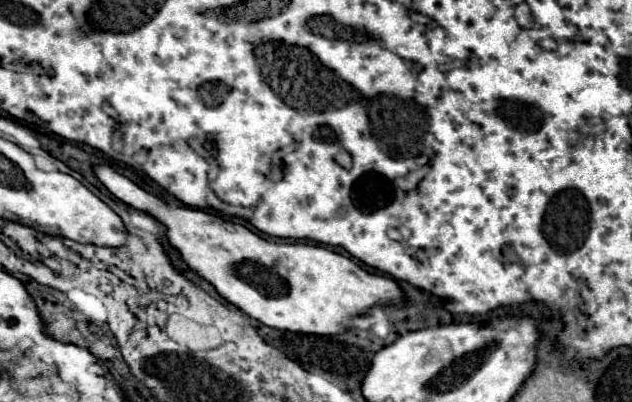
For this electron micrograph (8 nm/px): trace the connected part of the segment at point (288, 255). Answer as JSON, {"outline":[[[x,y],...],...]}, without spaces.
{"outline":[[[95,165],[93,173],[119,201],[149,213],[165,225],[169,245],[179,251],[189,271],[209,281],[223,299],[267,327],[293,333],[335,335],[347,331],[343,325],[345,319],[357,317],[373,305],[399,305],[403,301],[403,293],[393,279],[371,275],[349,257],[327,247],[267,241],[245,225],[225,221],[207,211],[169,207],[109,165]]]}

